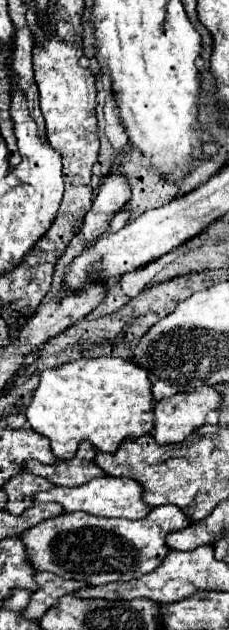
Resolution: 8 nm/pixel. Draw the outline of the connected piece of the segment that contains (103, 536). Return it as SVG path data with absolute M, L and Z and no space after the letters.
M175 505L155 507L145 519L107 519L89 513L63 513L27 529L21 539L29 551L35 571L51 571L63 579L83 581L87 585L107 585L115 581L133 581L151 573L169 547L165 535L189 527L191 519Z

